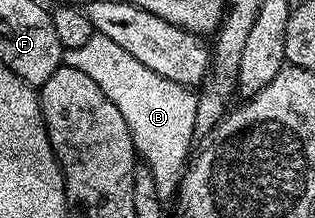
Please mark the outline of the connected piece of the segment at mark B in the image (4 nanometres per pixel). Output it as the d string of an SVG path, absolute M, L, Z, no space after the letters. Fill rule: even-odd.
M98 33L83 46L65 49L63 65L88 75L120 111L133 135L135 153L152 170L158 196L163 202L169 201L177 193L188 162L188 150L196 136L197 93L187 85L156 74L128 50Z

